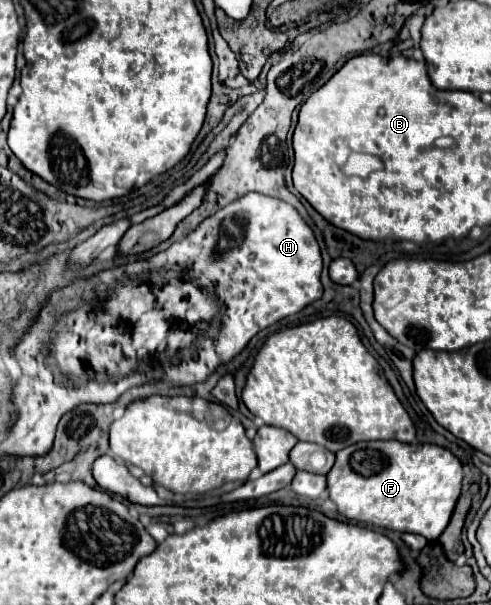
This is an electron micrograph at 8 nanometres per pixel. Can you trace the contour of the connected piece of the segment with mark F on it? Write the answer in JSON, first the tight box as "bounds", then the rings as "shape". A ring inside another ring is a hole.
{"bounds":[327,441,463,541],"shape":[[[361,441],[335,453],[333,469],[327,473],[327,491],[339,515],[349,521],[419,533],[435,541],[449,523],[461,493],[461,481],[463,469],[459,459],[439,445]]]}

